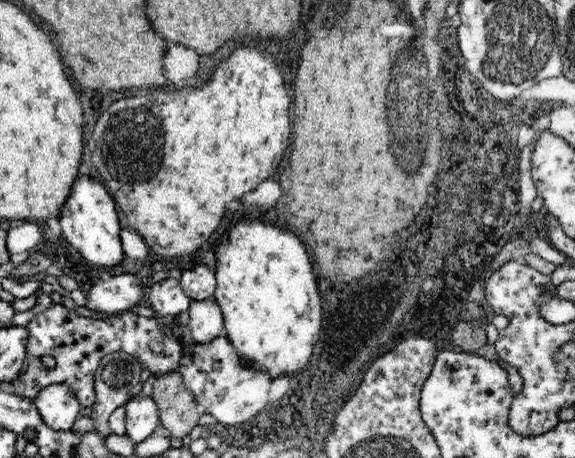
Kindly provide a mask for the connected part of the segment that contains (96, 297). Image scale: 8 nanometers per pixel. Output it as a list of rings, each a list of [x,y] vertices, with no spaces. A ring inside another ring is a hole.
[[[137,274],[109,276],[87,292],[85,307],[109,316],[113,313],[116,315],[119,311],[124,312],[142,301],[143,287]]]

